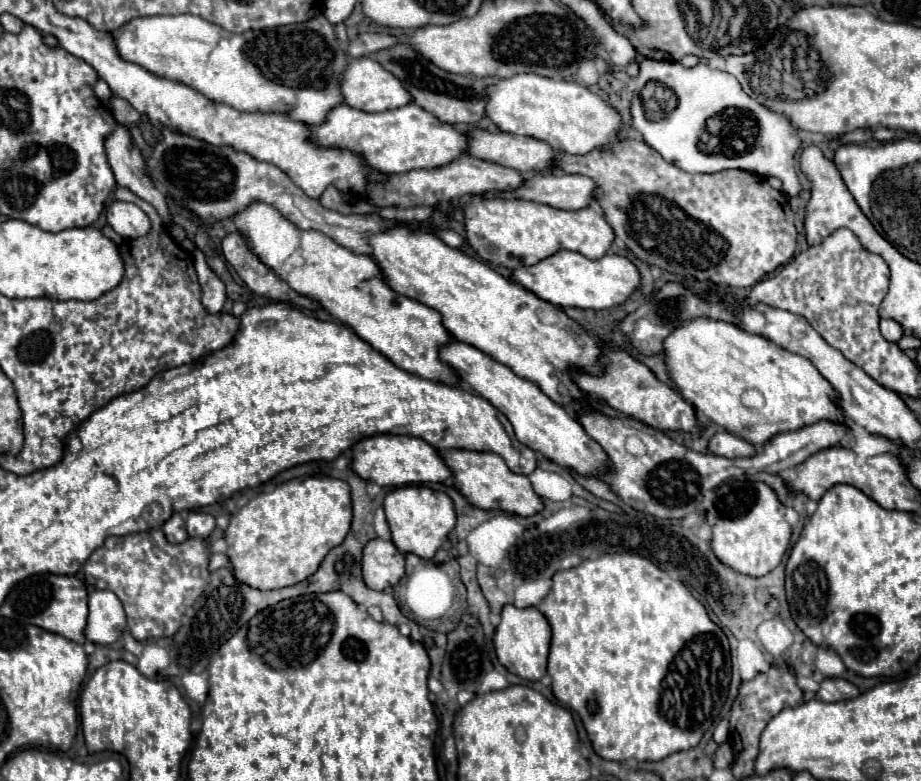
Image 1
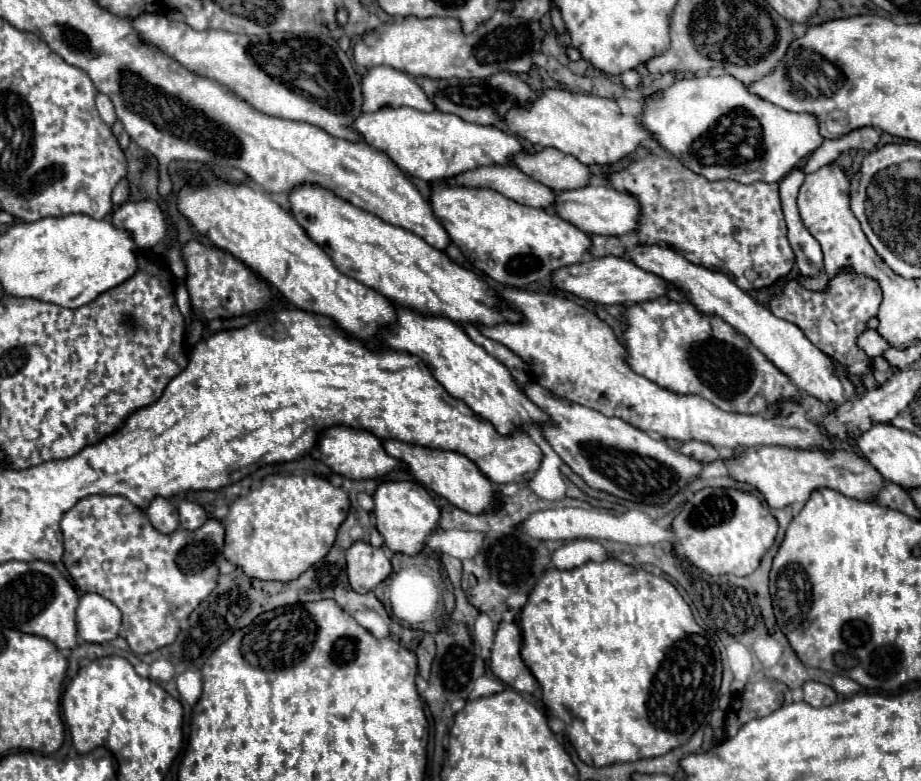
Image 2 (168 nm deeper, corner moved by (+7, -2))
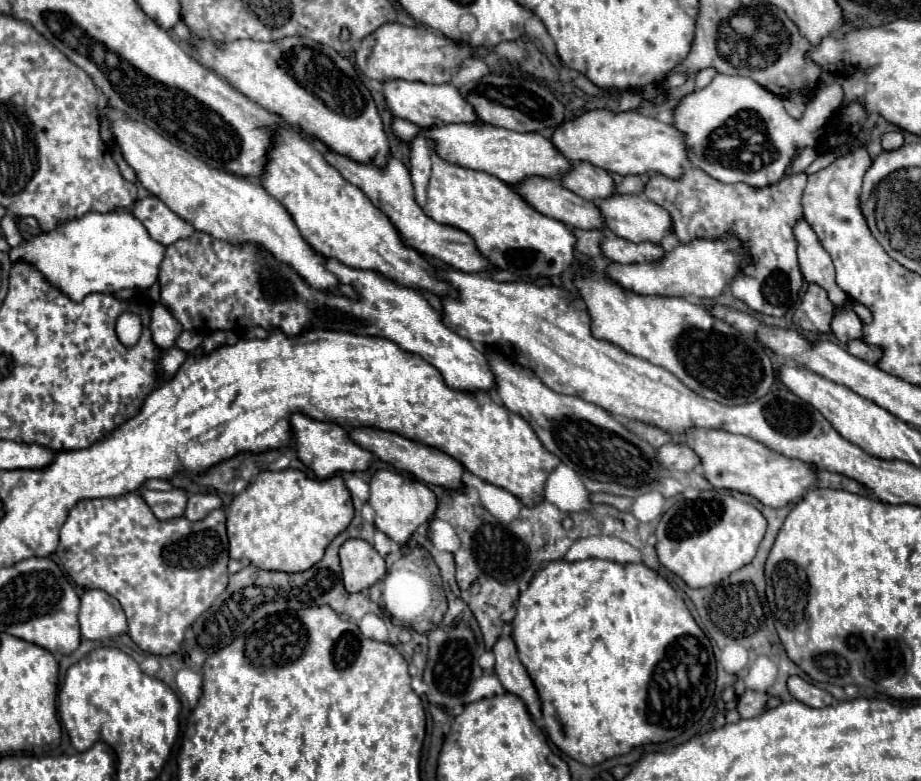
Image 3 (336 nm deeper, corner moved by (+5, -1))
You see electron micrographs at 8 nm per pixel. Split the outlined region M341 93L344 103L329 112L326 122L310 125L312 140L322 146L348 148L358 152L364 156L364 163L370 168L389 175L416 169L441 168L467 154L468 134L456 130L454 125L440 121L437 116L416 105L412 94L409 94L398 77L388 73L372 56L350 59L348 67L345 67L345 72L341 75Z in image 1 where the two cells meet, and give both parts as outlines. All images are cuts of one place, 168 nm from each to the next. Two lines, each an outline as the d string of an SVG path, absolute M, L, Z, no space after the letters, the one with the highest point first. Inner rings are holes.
M372 56L350 59L348 67L345 67L345 72L341 75L341 93L344 96L344 103L348 106L370 113L401 108L413 101L412 94L409 94L398 77L388 73L388 70Z
M413 101L405 104L401 108L385 110L384 112L364 112L357 110L346 103L340 104L333 108L326 117L326 122L320 125L310 125L312 140L322 146L335 146L348 148L364 156L364 163L370 168L385 172L385 174L401 174L416 169L441 168L453 162L468 151L468 134L456 130L454 125L440 121L434 114L428 113Z

